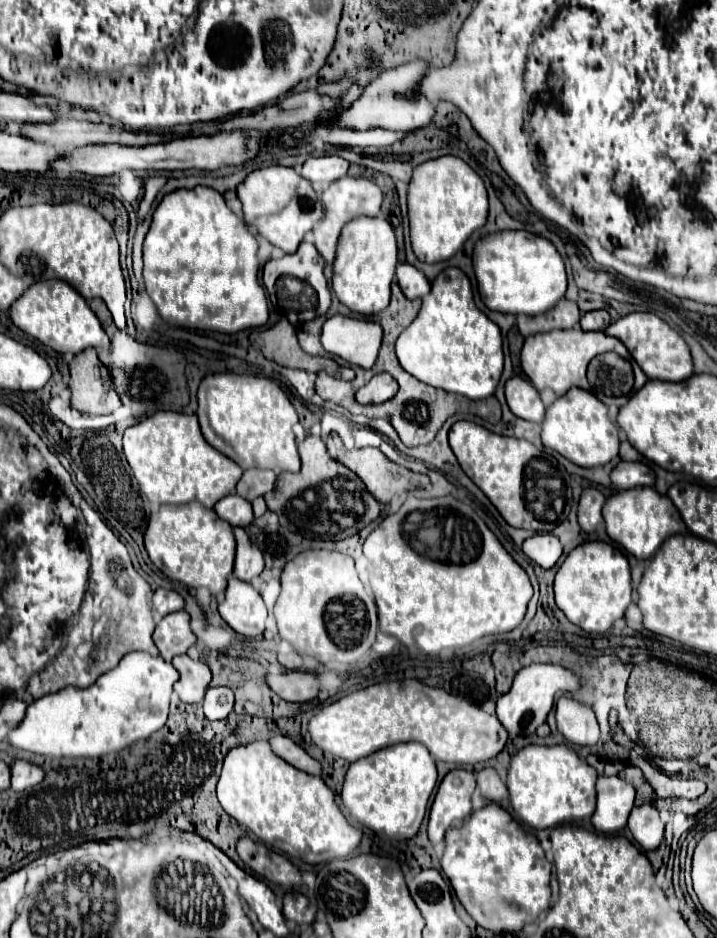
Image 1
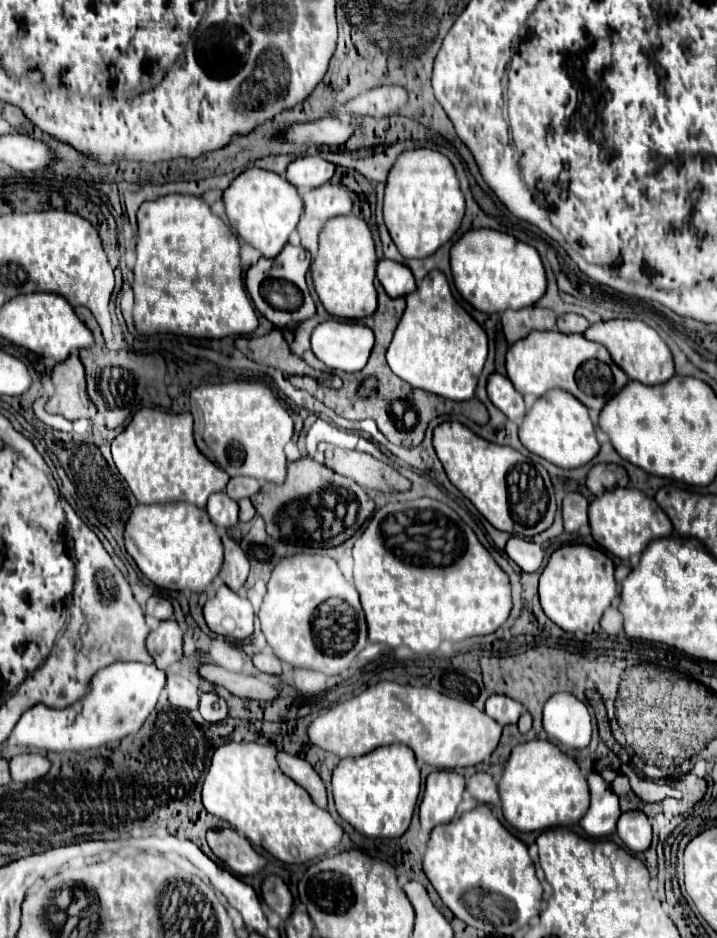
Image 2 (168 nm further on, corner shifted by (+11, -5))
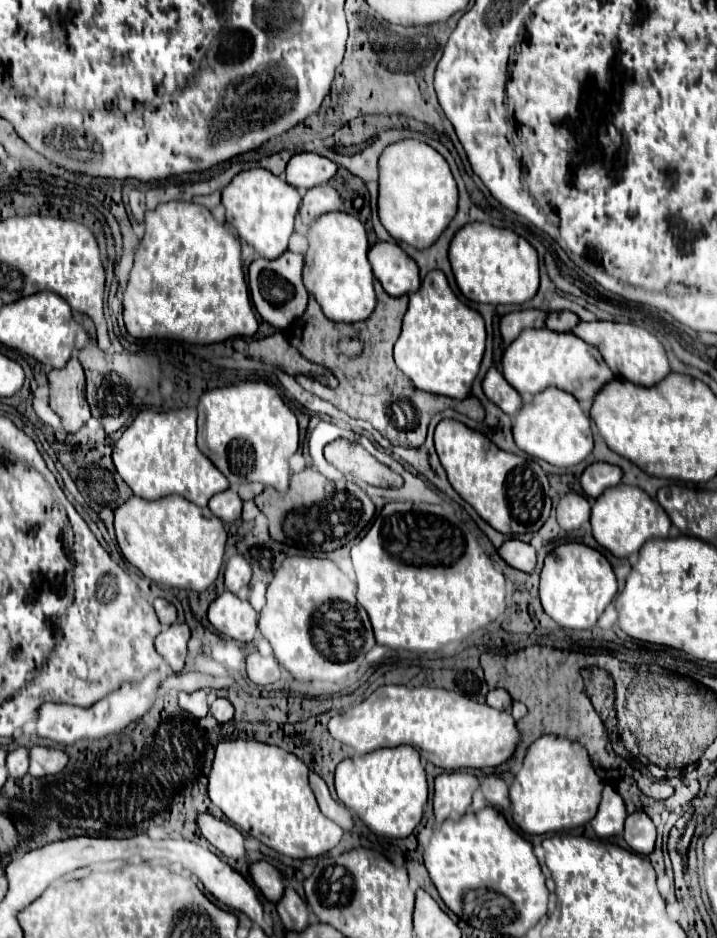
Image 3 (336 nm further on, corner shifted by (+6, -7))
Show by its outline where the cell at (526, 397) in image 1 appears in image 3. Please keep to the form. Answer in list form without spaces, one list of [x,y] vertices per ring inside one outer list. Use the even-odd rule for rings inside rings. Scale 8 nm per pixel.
[[[491,367],[483,379],[483,391],[485,395],[507,415],[517,415],[517,411],[521,409],[523,401],[521,395],[507,383],[507,379],[495,369]]]

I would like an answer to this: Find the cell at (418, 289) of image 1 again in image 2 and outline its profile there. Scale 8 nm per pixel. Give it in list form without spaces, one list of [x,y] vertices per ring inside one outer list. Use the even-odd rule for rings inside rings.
[[[390,259],[378,261],[376,277],[390,297],[398,297],[398,295],[404,297],[416,289],[414,275],[412,275],[410,267],[396,263],[396,261],[390,261]]]

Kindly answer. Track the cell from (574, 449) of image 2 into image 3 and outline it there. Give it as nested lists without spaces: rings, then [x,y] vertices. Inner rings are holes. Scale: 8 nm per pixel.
[[[545,389],[539,395],[519,393],[523,407],[515,415],[513,421],[513,437],[521,451],[531,457],[543,459],[555,467],[573,467],[585,461],[593,451],[593,435],[591,421],[579,409],[579,403],[571,393],[563,393],[561,389]]]

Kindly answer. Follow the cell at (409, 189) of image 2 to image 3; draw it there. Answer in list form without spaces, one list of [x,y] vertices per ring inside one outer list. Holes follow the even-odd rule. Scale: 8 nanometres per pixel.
[[[417,139],[389,145],[379,159],[379,219],[389,235],[419,251],[431,247],[457,213],[459,191],[443,155]]]

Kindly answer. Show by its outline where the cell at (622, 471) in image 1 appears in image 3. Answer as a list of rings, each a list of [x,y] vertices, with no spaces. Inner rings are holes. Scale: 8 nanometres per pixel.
[[[593,463],[593,465],[589,465],[583,471],[583,475],[581,475],[581,487],[583,487],[585,495],[599,497],[605,489],[619,485],[621,477],[623,477],[623,471],[617,465]]]

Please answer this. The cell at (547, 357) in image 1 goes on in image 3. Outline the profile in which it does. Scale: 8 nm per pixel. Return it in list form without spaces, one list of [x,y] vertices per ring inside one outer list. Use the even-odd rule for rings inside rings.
[[[523,329],[523,333],[503,353],[503,375],[509,381],[509,385],[513,385],[519,393],[533,393],[535,395],[547,387],[563,389],[579,401],[579,405],[583,407],[585,413],[589,413],[591,403],[593,403],[595,395],[603,389],[603,385],[607,385],[609,381],[615,379],[609,365],[603,361],[601,353],[593,345],[585,343],[583,339],[575,337],[573,333],[555,333],[549,329]]]

